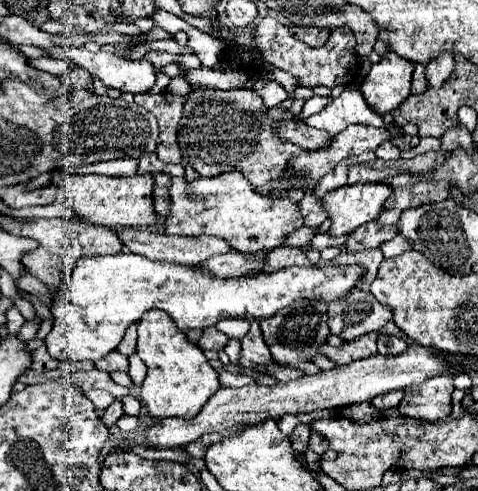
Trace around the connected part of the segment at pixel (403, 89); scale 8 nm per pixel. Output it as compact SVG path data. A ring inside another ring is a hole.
M386 52L378 64L372 64L366 80L360 86L366 102L378 112L386 114L396 110L410 94L414 64L398 54Z

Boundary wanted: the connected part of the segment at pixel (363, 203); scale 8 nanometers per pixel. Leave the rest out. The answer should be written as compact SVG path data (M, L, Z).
M380 182L346 184L326 192L320 202L328 220L332 220L328 234L332 238L344 236L356 230L356 226L374 220L382 212L382 204L390 194L390 186Z

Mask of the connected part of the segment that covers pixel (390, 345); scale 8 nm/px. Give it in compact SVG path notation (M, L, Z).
M390 334L378 336L378 352L380 354L402 354L406 348L408 348L408 344L402 338L396 338Z

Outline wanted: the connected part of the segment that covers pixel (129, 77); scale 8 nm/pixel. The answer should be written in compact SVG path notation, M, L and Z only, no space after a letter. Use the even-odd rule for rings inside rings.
M50 46L44 50L48 56L52 58L64 58L64 60L70 60L74 62L76 66L82 66L86 68L92 78L100 78L104 82L104 86L108 88L116 88L120 92L130 92L130 94L138 94L138 92L148 92L152 88L152 84L156 82L156 74L154 74L154 66L148 62L148 60L126 60L122 56L116 56L114 52L106 52L106 50L100 50L100 52L90 52L86 48L76 48L76 46L70 46L70 48L64 48L64 46Z

